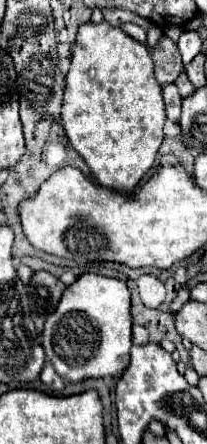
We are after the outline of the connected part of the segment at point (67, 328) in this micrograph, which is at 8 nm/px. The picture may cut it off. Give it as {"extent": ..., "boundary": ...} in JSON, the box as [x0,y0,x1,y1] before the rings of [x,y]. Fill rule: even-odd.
{"extent":[41,273,131,383],"boundary":[[[97,273],[81,275],[63,291],[57,309],[47,317],[41,345],[65,381],[77,383],[93,377],[121,375],[129,365],[131,349],[131,293],[127,285]]]}

